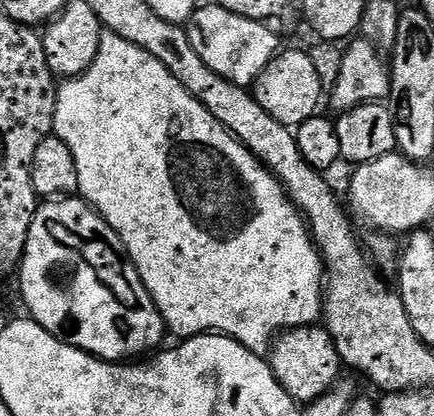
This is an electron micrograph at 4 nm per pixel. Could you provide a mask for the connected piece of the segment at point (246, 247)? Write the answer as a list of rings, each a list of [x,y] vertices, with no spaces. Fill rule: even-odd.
[[[104,31],[100,35],[98,53],[94,55],[94,63],[77,77],[69,77],[59,82],[54,107],[55,136],[70,147],[70,155],[74,155],[74,163],[78,166],[79,196],[87,201],[111,227],[124,245],[124,252],[134,263],[146,291],[163,319],[167,332],[176,339],[187,339],[201,335],[223,335],[232,337],[242,347],[261,355],[271,350],[278,334],[286,329],[297,329],[303,325],[314,325],[321,320],[324,311],[324,262],[320,260],[320,251],[312,242],[307,224],[300,215],[300,210],[292,204],[287,193],[280,185],[280,180],[262,164],[254,154],[245,147],[237,137],[233,137],[150,51],[142,51],[142,47],[134,47],[134,43],[126,43],[118,35]]]

